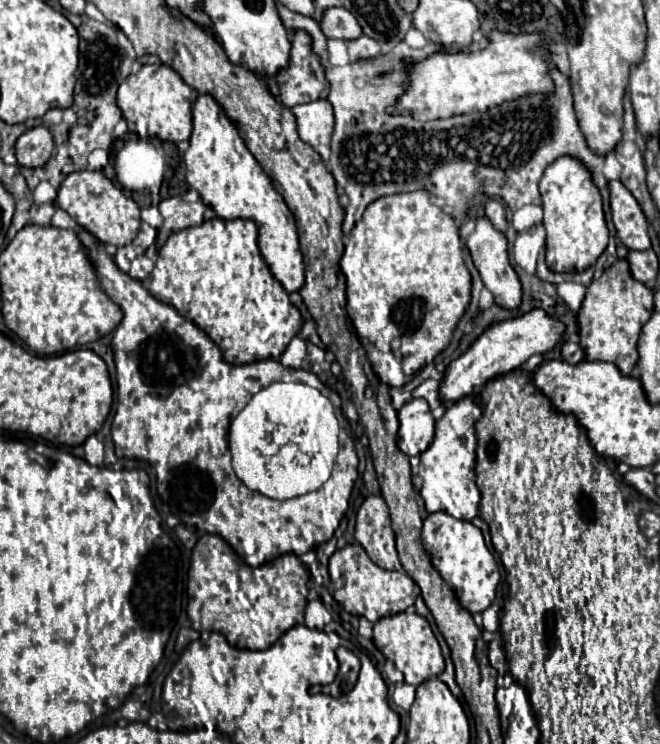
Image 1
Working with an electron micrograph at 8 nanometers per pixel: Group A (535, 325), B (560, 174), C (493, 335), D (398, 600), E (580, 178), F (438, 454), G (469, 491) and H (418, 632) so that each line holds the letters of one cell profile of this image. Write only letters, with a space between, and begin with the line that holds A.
A C
B E
D
F G
H

